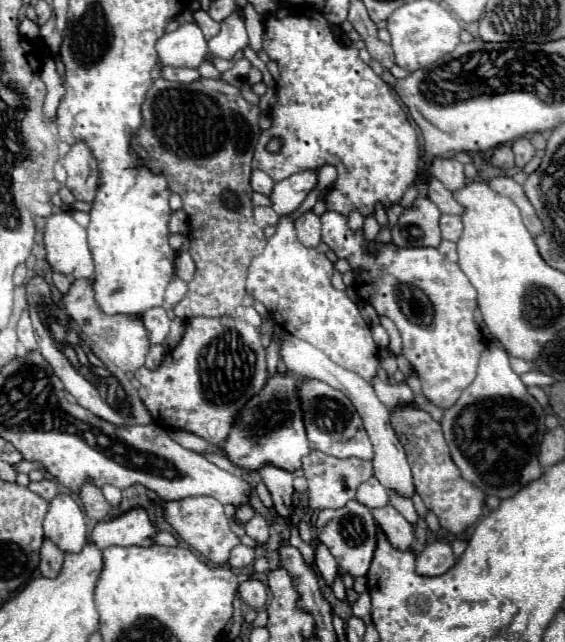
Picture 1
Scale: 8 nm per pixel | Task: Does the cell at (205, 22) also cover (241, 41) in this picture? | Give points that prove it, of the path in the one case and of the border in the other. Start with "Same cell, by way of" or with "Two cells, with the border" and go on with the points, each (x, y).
Two cells, with the border (207, 41), (212, 36), (216, 36), (216, 34), (220, 32), (221, 23)

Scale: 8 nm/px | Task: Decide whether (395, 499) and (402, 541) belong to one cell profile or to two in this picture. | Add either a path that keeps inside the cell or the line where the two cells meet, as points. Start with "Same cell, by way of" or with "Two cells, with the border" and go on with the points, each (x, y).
Two cells, with the border (389, 503), (396, 510), (399, 510), (400, 514), (408, 522), (416, 526)

